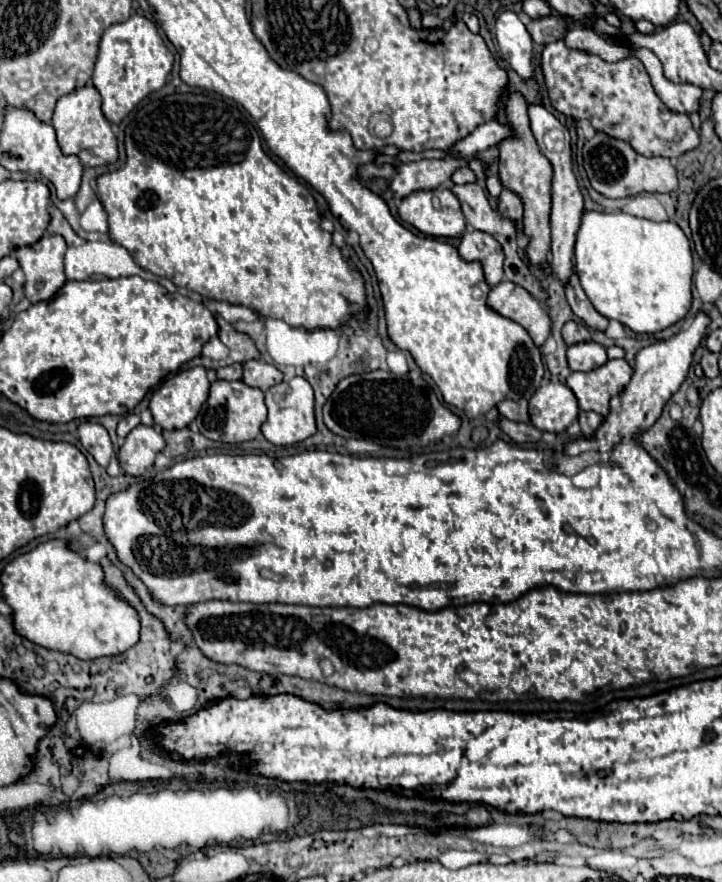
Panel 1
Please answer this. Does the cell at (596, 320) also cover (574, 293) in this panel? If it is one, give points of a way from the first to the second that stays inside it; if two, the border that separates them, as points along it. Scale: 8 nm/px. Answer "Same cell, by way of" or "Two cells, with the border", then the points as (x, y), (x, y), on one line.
Same cell, by way of (577, 310)

